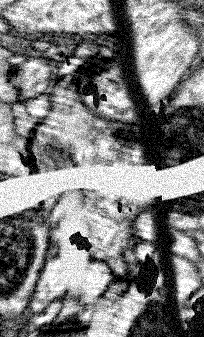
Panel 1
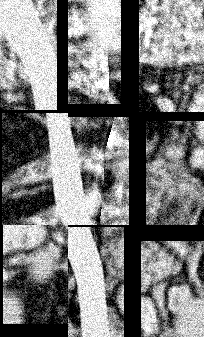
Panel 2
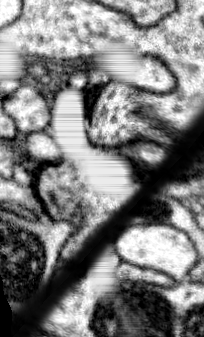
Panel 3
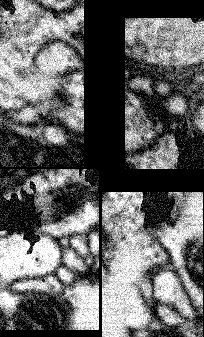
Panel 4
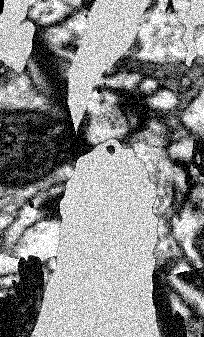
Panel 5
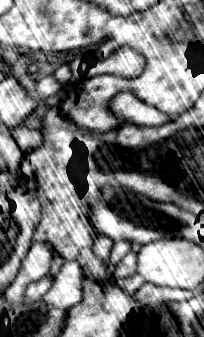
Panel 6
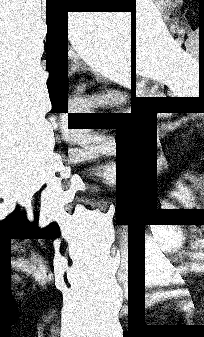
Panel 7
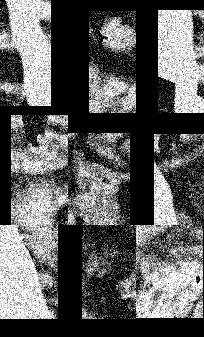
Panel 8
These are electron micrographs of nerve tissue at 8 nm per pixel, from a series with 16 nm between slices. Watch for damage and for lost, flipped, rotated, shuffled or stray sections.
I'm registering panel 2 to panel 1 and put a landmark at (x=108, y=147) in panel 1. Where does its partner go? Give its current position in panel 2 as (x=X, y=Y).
(x=117, y=190)

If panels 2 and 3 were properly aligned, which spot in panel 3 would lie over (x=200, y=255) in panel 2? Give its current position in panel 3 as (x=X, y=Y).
(x=42, y=240)

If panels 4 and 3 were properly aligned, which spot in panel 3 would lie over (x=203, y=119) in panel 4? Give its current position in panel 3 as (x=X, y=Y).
(x=38, y=113)

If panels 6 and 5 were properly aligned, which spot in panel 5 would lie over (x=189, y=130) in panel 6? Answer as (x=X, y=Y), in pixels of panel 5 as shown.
(x=35, y=114)

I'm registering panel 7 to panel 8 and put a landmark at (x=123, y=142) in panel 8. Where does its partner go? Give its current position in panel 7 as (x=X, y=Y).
(x=81, y=168)

